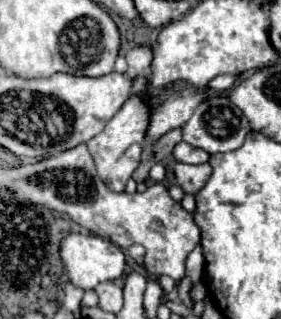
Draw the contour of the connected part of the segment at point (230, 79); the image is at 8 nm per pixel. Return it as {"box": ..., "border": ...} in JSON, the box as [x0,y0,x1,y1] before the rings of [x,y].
{"box":[208,74,238,92],"border":[[[220,74],[220,76],[216,76],[216,78],[208,84],[208,88],[210,88],[210,90],[216,90],[216,92],[222,92],[222,90],[230,90],[236,82],[238,82],[238,76]]]}

